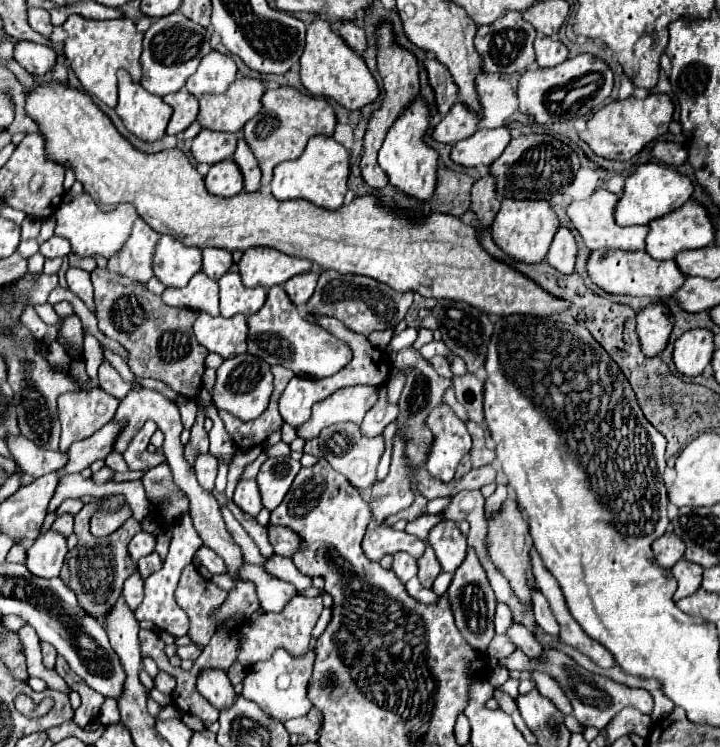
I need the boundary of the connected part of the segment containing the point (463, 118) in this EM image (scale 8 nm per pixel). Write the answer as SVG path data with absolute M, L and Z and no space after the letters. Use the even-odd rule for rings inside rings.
M455 103L449 113L439 121L439 125L433 129L431 137L437 143L457 143L461 139L467 139L473 135L479 127L479 115L473 115L473 111L465 109L463 103Z

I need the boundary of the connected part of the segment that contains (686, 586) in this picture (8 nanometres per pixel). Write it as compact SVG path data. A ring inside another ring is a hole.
M681 559L681 561L677 561L677 563L673 565L671 573L673 573L673 577L675 577L677 583L679 583L679 587L677 587L675 595L673 595L675 601L693 595L693 593L701 587L703 567L699 567L697 563L691 563L691 561Z

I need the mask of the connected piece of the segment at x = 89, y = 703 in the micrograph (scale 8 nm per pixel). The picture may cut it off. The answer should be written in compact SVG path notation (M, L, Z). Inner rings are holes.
M57 657L57 667L55 667L55 671L57 671L57 675L61 675L61 677L69 683L69 687L71 687L73 691L77 691L77 693L81 695L81 707L75 711L73 721L75 721L79 727L85 727L87 723L93 723L93 721L97 719L97 715L99 715L99 709L101 709L105 697L101 697L101 695L97 695L95 691L91 691L89 687L85 687L85 683L79 681L77 675L73 675L71 667L65 663L63 657Z

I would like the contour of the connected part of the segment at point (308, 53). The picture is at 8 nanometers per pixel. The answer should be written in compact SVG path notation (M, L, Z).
M317 19L307 27L307 45L301 55L301 83L311 95L335 99L339 105L351 111L363 109L365 105L375 103L379 97L377 81L369 73L365 61L345 47L345 41L333 33L325 19Z

